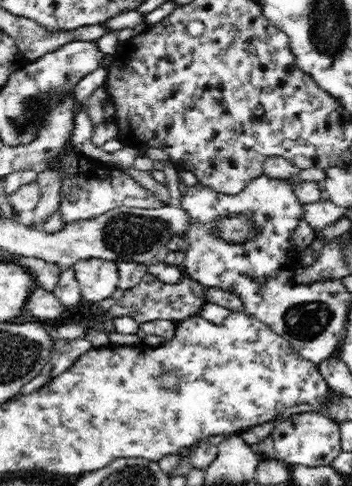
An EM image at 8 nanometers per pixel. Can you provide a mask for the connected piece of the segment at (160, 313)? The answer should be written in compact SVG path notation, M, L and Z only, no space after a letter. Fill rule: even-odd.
M147 273L137 286L126 290L123 296L116 300L114 306L109 309L109 314L112 318L131 317L139 324L154 320L182 321L199 314L201 307L206 303L207 288L208 286L199 284L190 277L173 284L165 283Z

